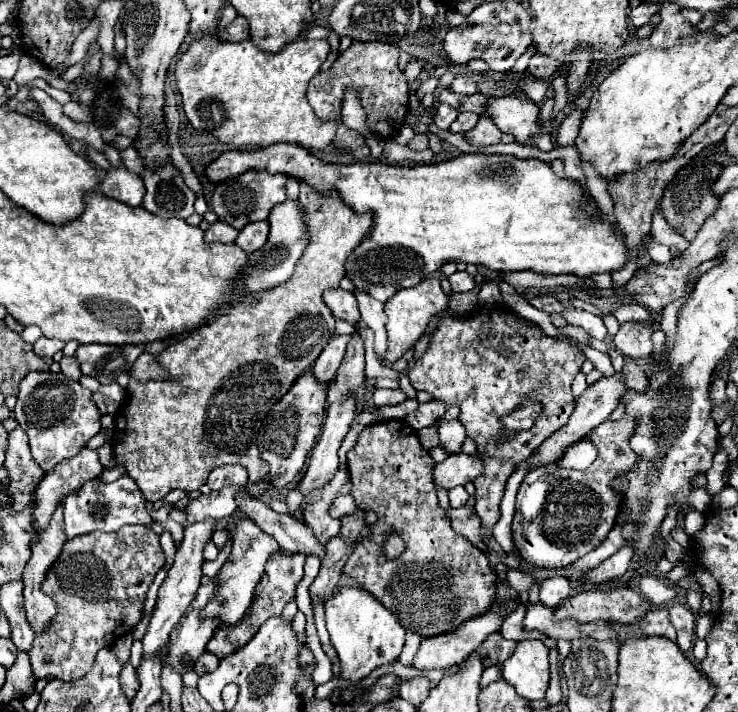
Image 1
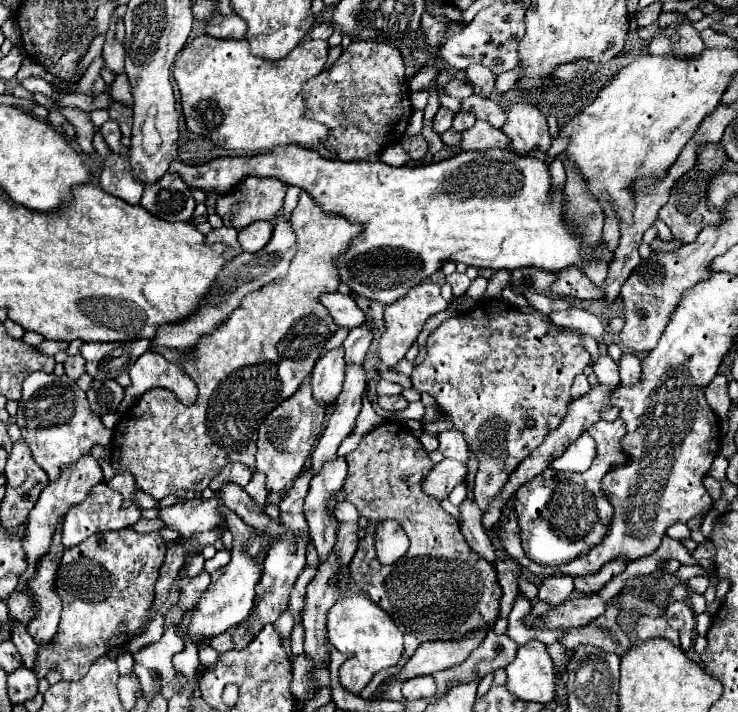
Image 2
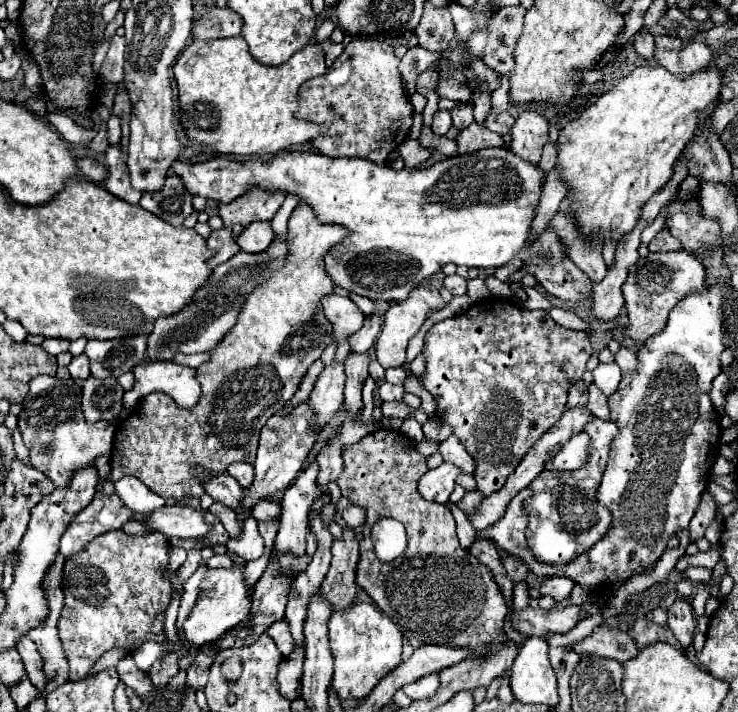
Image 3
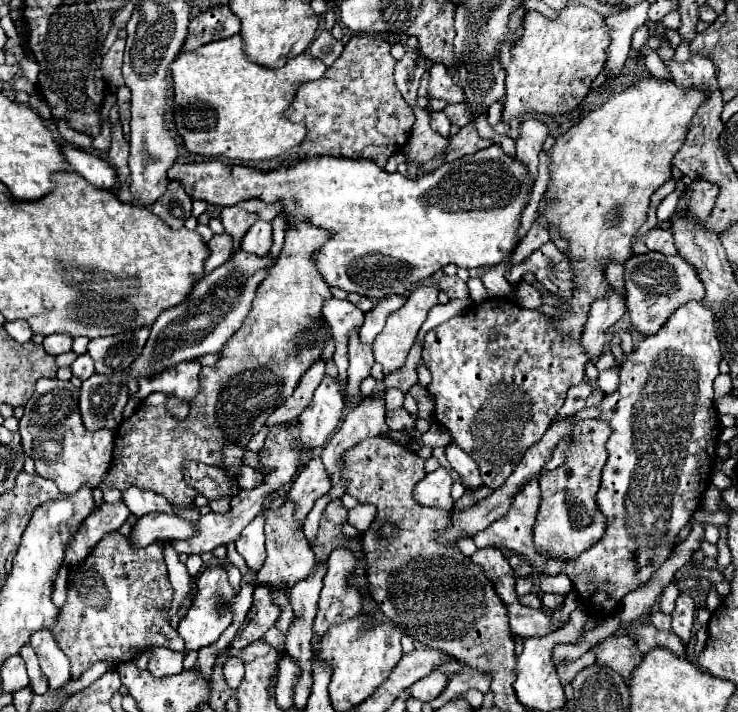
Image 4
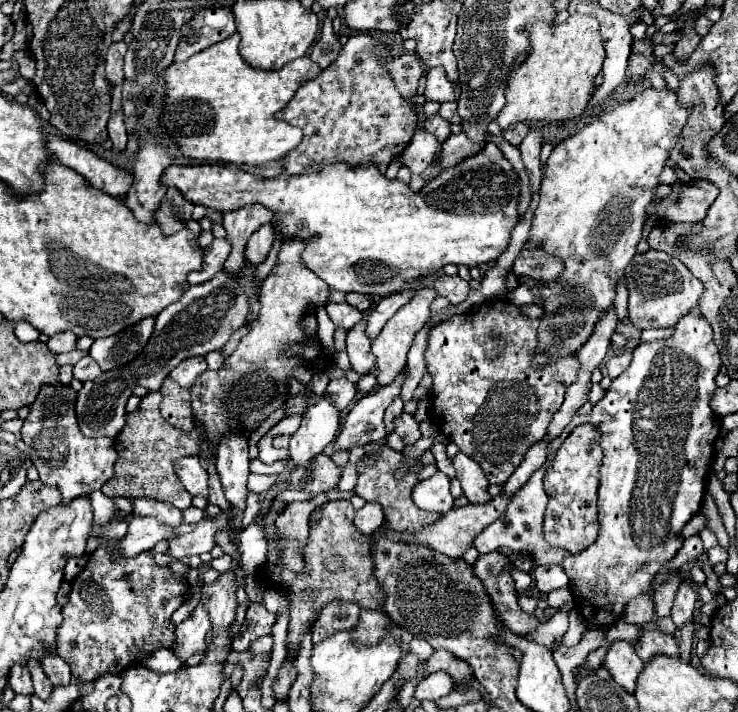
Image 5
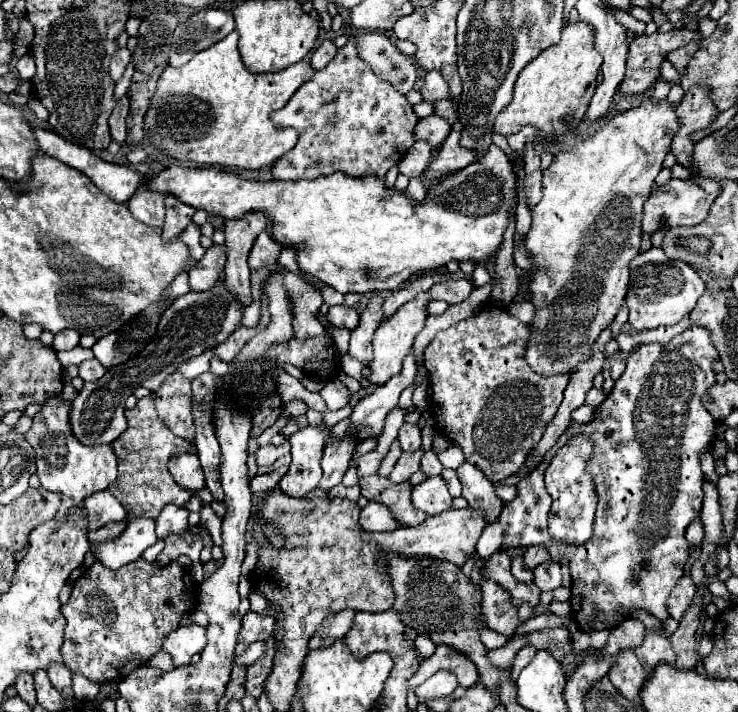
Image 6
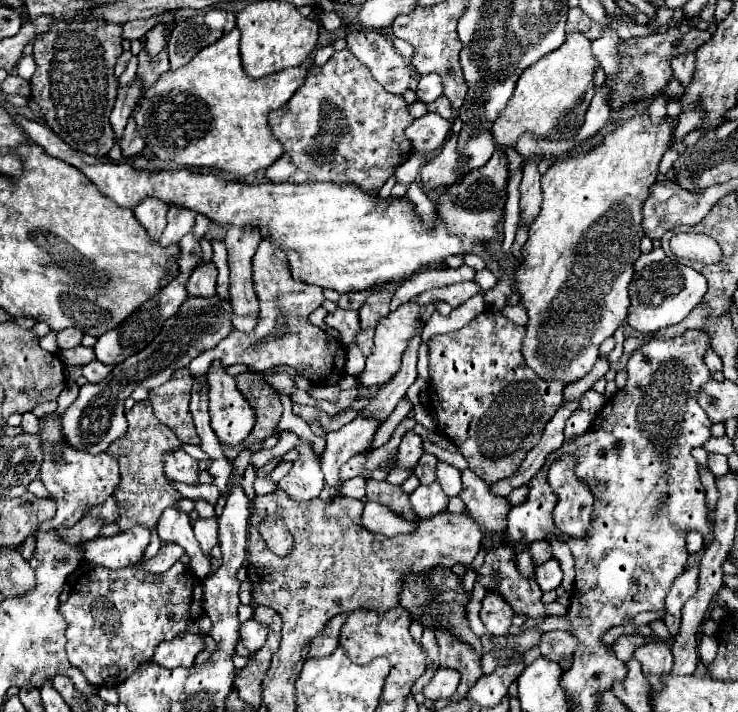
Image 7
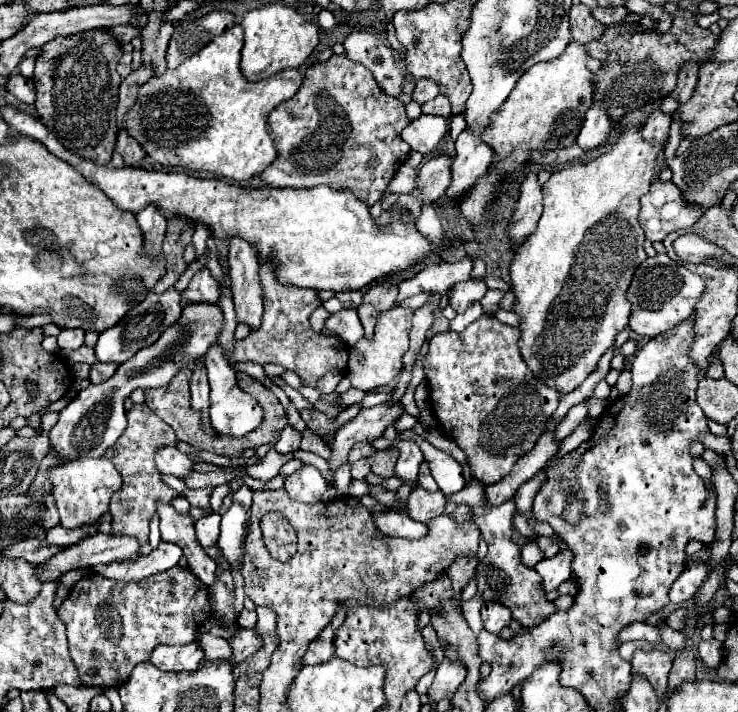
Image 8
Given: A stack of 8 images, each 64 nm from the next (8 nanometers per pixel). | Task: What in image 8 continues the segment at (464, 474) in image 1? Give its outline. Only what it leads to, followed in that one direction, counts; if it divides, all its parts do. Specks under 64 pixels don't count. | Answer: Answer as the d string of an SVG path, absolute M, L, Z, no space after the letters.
M416 486L408 496L408 516L418 522L428 522L444 512L446 496L442 490L426 492L422 486Z

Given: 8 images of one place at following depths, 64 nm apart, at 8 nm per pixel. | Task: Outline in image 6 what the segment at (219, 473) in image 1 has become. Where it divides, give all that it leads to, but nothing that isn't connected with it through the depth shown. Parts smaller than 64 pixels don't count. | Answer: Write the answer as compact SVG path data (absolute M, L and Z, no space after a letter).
M280 468L280 470L274 470L274 472L270 472L270 474L258 474L258 476L254 476L254 478L250 480L250 490L252 490L252 494L272 492L272 490L278 486L280 478L282 478L286 472L288 472L288 468Z

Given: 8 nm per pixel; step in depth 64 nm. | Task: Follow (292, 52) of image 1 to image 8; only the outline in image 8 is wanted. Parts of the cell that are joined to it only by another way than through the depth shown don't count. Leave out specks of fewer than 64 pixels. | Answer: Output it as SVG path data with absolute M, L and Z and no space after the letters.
M236 24L222 36L214 38L208 46L196 52L192 58L182 62L176 70L166 70L162 76L150 78L138 92L134 108L124 118L124 128L134 136L142 148L164 168L178 170L200 170L212 172L222 178L248 180L260 174L276 158L274 140L266 132L268 114L282 102L290 100L302 86L302 70L282 70L262 82L250 82L240 72L240 50L242 50L242 28Z

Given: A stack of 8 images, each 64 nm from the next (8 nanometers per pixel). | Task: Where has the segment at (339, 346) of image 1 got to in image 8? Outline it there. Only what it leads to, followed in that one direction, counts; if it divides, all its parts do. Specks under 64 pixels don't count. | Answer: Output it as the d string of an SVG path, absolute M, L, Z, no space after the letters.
M302 464L302 468L298 468L294 474L286 476L284 480L284 490L298 502L318 502L322 498L322 494L326 492L328 482L324 480L324 476L312 466L312 464Z

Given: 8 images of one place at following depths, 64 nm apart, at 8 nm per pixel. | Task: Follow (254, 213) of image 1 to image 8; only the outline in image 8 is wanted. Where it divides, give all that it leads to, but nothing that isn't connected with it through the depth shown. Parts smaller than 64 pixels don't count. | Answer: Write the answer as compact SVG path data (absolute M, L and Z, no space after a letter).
M240 236L230 238L230 280L236 306L236 320L250 324L252 328L260 326L262 320L262 288L258 284L258 250L248 240Z

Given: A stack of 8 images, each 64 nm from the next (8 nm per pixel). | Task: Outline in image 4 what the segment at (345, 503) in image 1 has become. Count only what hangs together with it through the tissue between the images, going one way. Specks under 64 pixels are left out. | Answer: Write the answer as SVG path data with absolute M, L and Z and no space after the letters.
M358 504L356 508L348 510L348 522L360 532L364 532L370 526L374 516L376 516L376 508L372 504Z

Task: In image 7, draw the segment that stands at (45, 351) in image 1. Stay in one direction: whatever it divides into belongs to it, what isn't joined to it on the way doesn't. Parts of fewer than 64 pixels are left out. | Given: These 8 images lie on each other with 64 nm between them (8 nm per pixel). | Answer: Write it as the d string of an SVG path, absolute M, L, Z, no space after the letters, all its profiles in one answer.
M66 328L62 332L58 332L58 348L60 350L68 350L68 348L76 348L82 340L82 332L78 328Z

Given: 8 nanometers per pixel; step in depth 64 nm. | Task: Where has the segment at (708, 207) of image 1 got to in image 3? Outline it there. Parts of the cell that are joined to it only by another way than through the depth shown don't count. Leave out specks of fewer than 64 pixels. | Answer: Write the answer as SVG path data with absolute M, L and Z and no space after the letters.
M688 176L676 194L676 200L666 208L666 226L686 250L696 252L706 242L716 242L720 236L720 222L702 214L698 200L700 180Z

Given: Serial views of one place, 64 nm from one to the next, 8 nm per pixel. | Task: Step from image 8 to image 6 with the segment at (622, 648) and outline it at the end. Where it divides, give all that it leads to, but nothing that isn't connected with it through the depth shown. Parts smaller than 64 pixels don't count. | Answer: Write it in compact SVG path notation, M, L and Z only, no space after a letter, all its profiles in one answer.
M626 618L622 624L610 630L610 638L602 650L598 650L598 656L612 656L620 648L636 648L642 644L642 638L646 634L646 628L642 622L634 618Z

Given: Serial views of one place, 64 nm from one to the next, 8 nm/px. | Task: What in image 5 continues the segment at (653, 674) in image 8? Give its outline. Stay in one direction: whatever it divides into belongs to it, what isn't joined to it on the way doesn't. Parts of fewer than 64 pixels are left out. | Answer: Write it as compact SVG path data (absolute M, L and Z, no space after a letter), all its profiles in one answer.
M656 628L642 630L634 648L636 648L638 656L642 656L644 662L648 662L656 654L668 654L668 656L674 656L674 658L680 654L678 652L678 642L674 640L674 636L664 634Z

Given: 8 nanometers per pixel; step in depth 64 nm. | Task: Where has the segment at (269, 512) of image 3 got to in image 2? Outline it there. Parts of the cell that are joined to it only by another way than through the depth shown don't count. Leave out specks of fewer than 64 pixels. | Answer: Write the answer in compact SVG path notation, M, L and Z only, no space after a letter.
M302 190L298 206L292 210L292 226L298 236L298 252L290 264L288 274L282 280L274 280L266 288L260 288L254 294L248 294L240 308L230 314L230 318L218 324L208 336L202 336L200 342L188 350L190 360L182 360L180 366L196 382L198 398L194 404L186 406L170 392L168 388L150 388L144 392L136 404L122 414L114 426L112 436L112 464L116 470L128 470L138 488L152 498L162 500L176 490L186 490L200 494L208 482L230 462L242 462L252 470L252 480L248 484L248 494L256 504L266 506L266 476L254 468L256 460L256 436L262 420L278 406L282 400L292 396L298 386L310 376L316 360L322 356L324 344L338 330L334 320L330 320L326 308L320 302L320 294L334 292L340 284L338 270L334 260L344 254L350 242L362 232L362 224L352 224L340 214L328 214L320 204Z

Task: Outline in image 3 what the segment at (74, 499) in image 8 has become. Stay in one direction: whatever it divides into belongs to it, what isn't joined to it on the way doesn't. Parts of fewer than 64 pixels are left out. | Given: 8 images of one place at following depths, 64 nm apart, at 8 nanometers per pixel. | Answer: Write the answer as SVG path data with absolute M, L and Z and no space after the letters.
M40 374L34 376L28 386L30 390L22 402L18 428L30 452L30 462L34 468L44 472L54 486L66 486L74 470L94 464L100 454L110 454L114 426L108 422L86 422L82 412L82 388L72 378L62 380L58 376Z

